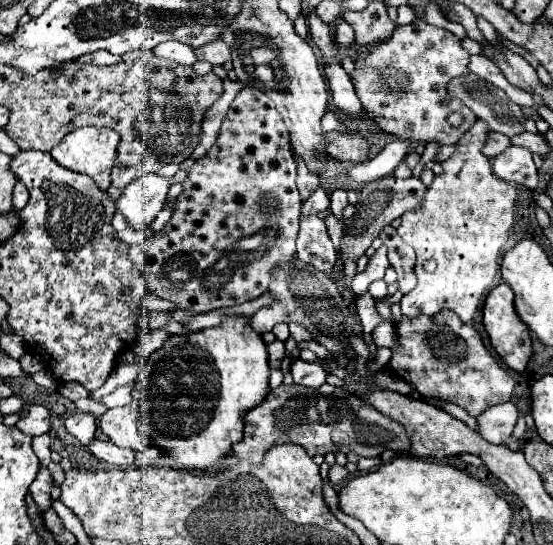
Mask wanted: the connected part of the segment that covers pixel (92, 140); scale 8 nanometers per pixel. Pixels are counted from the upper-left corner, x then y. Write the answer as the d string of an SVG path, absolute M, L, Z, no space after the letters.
M83 127L83 129L77 129L73 133L69 133L59 145L55 145L49 155L65 169L69 171L75 171L75 173L81 173L81 175L89 175L97 187L101 191L107 191L111 181L109 181L109 173L111 173L111 167L115 163L115 151L117 151L117 145L119 145L119 137L113 129L97 129L97 127Z

